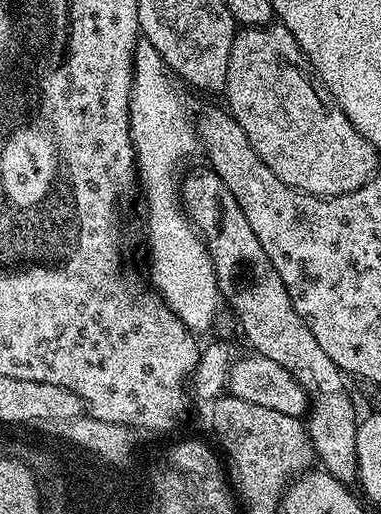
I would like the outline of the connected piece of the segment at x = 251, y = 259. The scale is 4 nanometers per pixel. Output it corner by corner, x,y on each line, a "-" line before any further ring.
202,168
189,174
184,181
182,178
178,186
179,204
209,251
215,275
219,278
222,300
235,312
244,339
255,348
252,350
258,356
273,359
273,363
285,367
285,371
289,371
289,375
293,375
293,379
297,379
307,392
309,412
305,424
318,464
337,480
354,482
359,476
359,421
355,417
355,405
343,386
345,374
333,359
329,359
329,355
325,355
313,331
305,327
305,319
297,315
289,291
285,291
285,283
281,283
281,275
277,275
277,267
269,263
269,255
265,255
265,247
261,247
257,235
253,235
253,227
249,227
245,211
241,211
237,199
233,199
233,191
221,183
212,169

